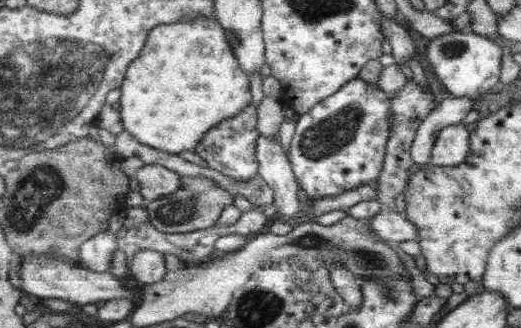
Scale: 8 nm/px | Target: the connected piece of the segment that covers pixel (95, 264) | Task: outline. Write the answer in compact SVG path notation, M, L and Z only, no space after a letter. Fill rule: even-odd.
M101 231L81 247L80 263L77 265L92 271L110 272L114 253L118 250L117 232Z

